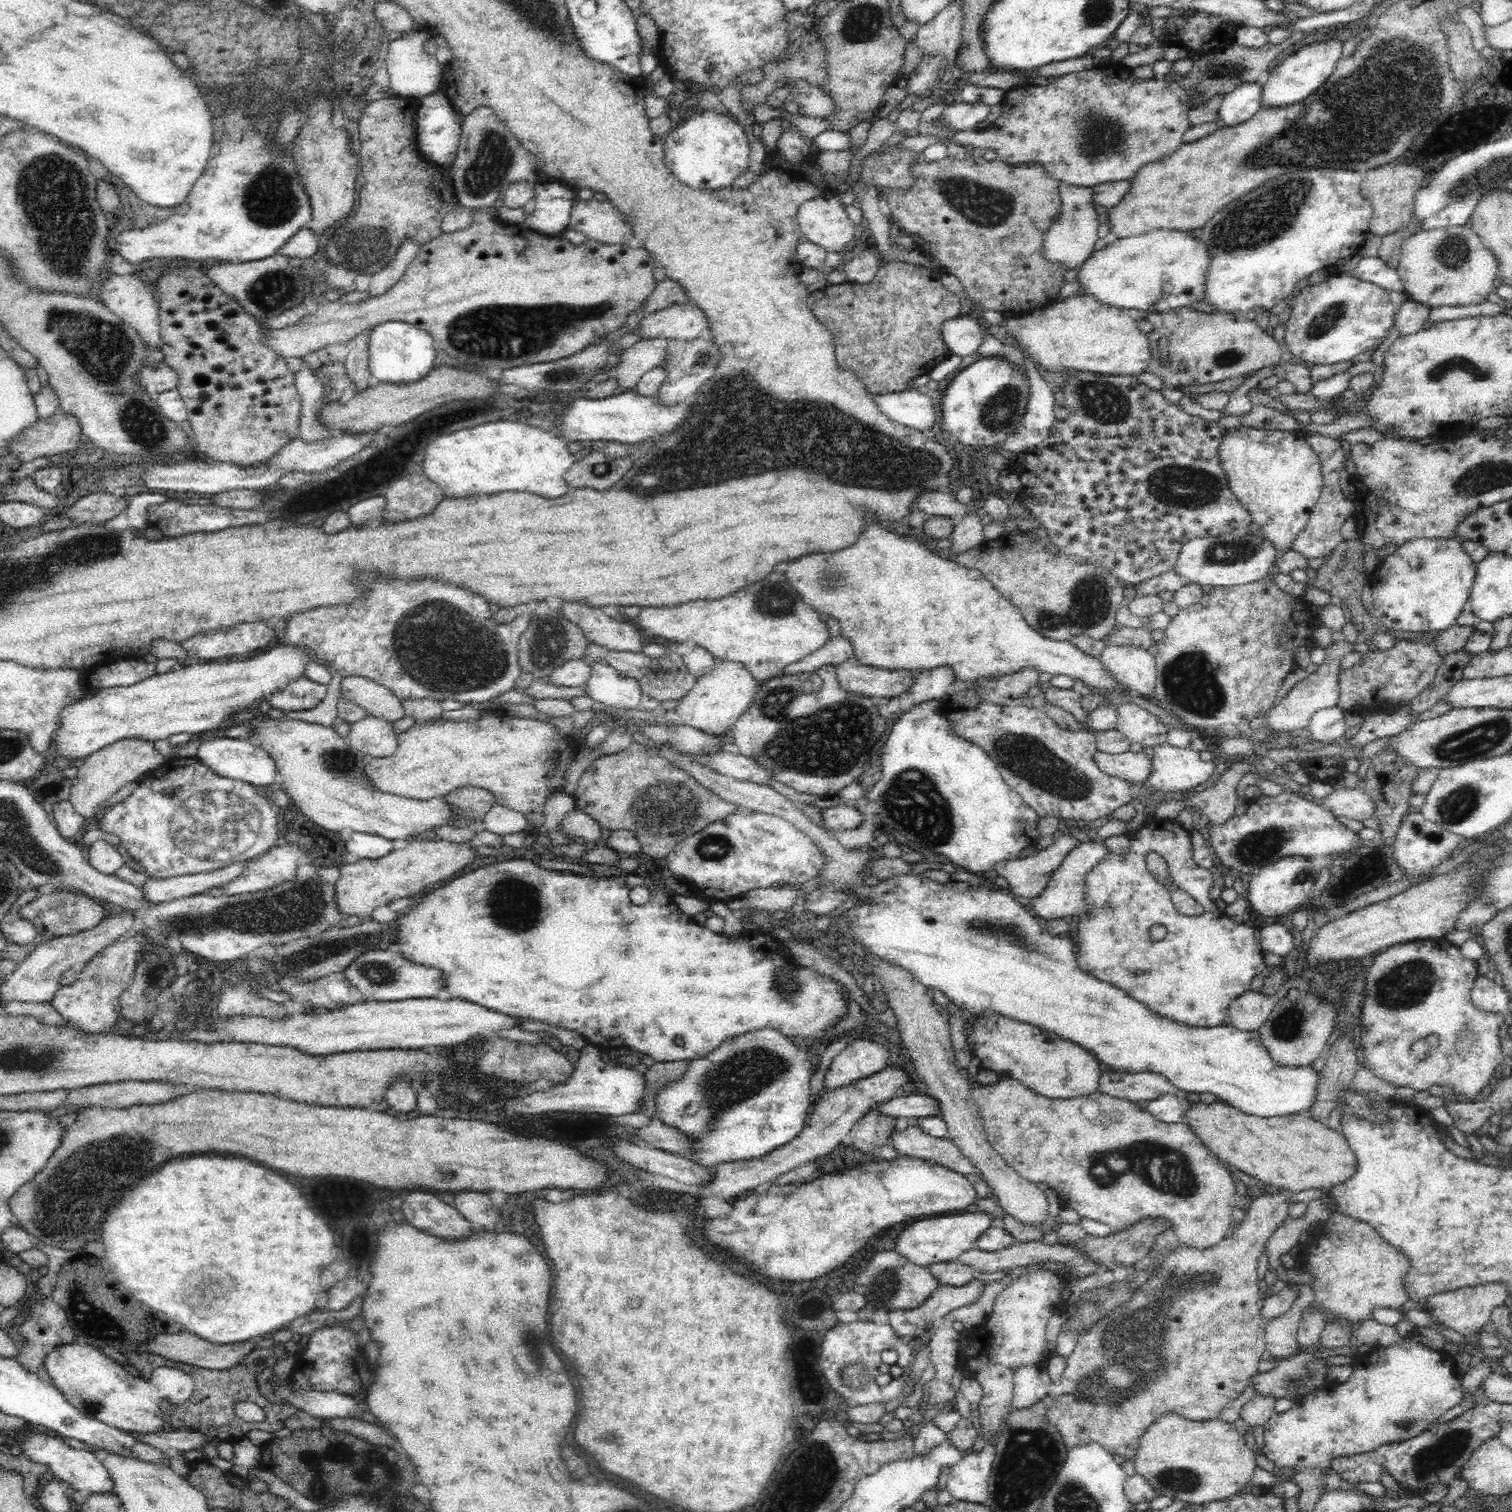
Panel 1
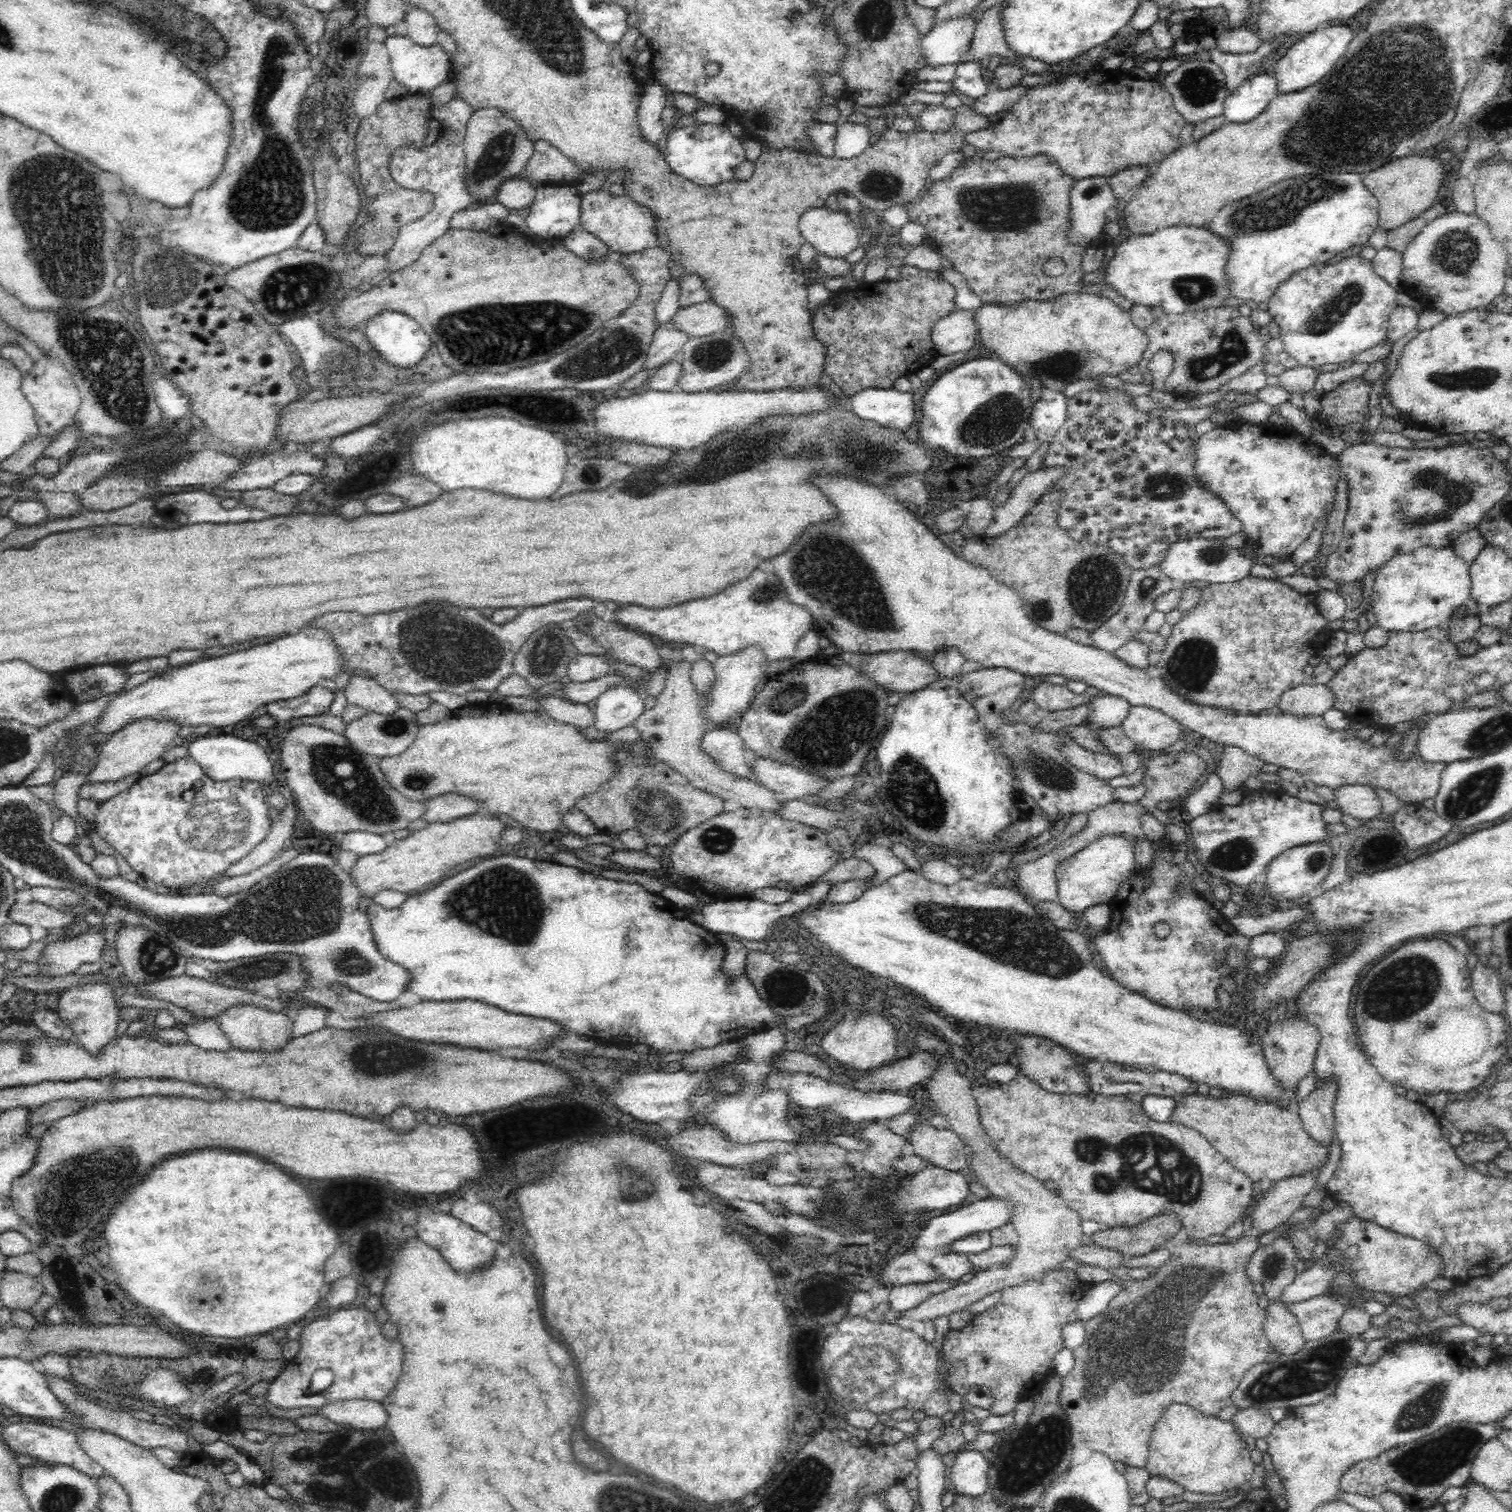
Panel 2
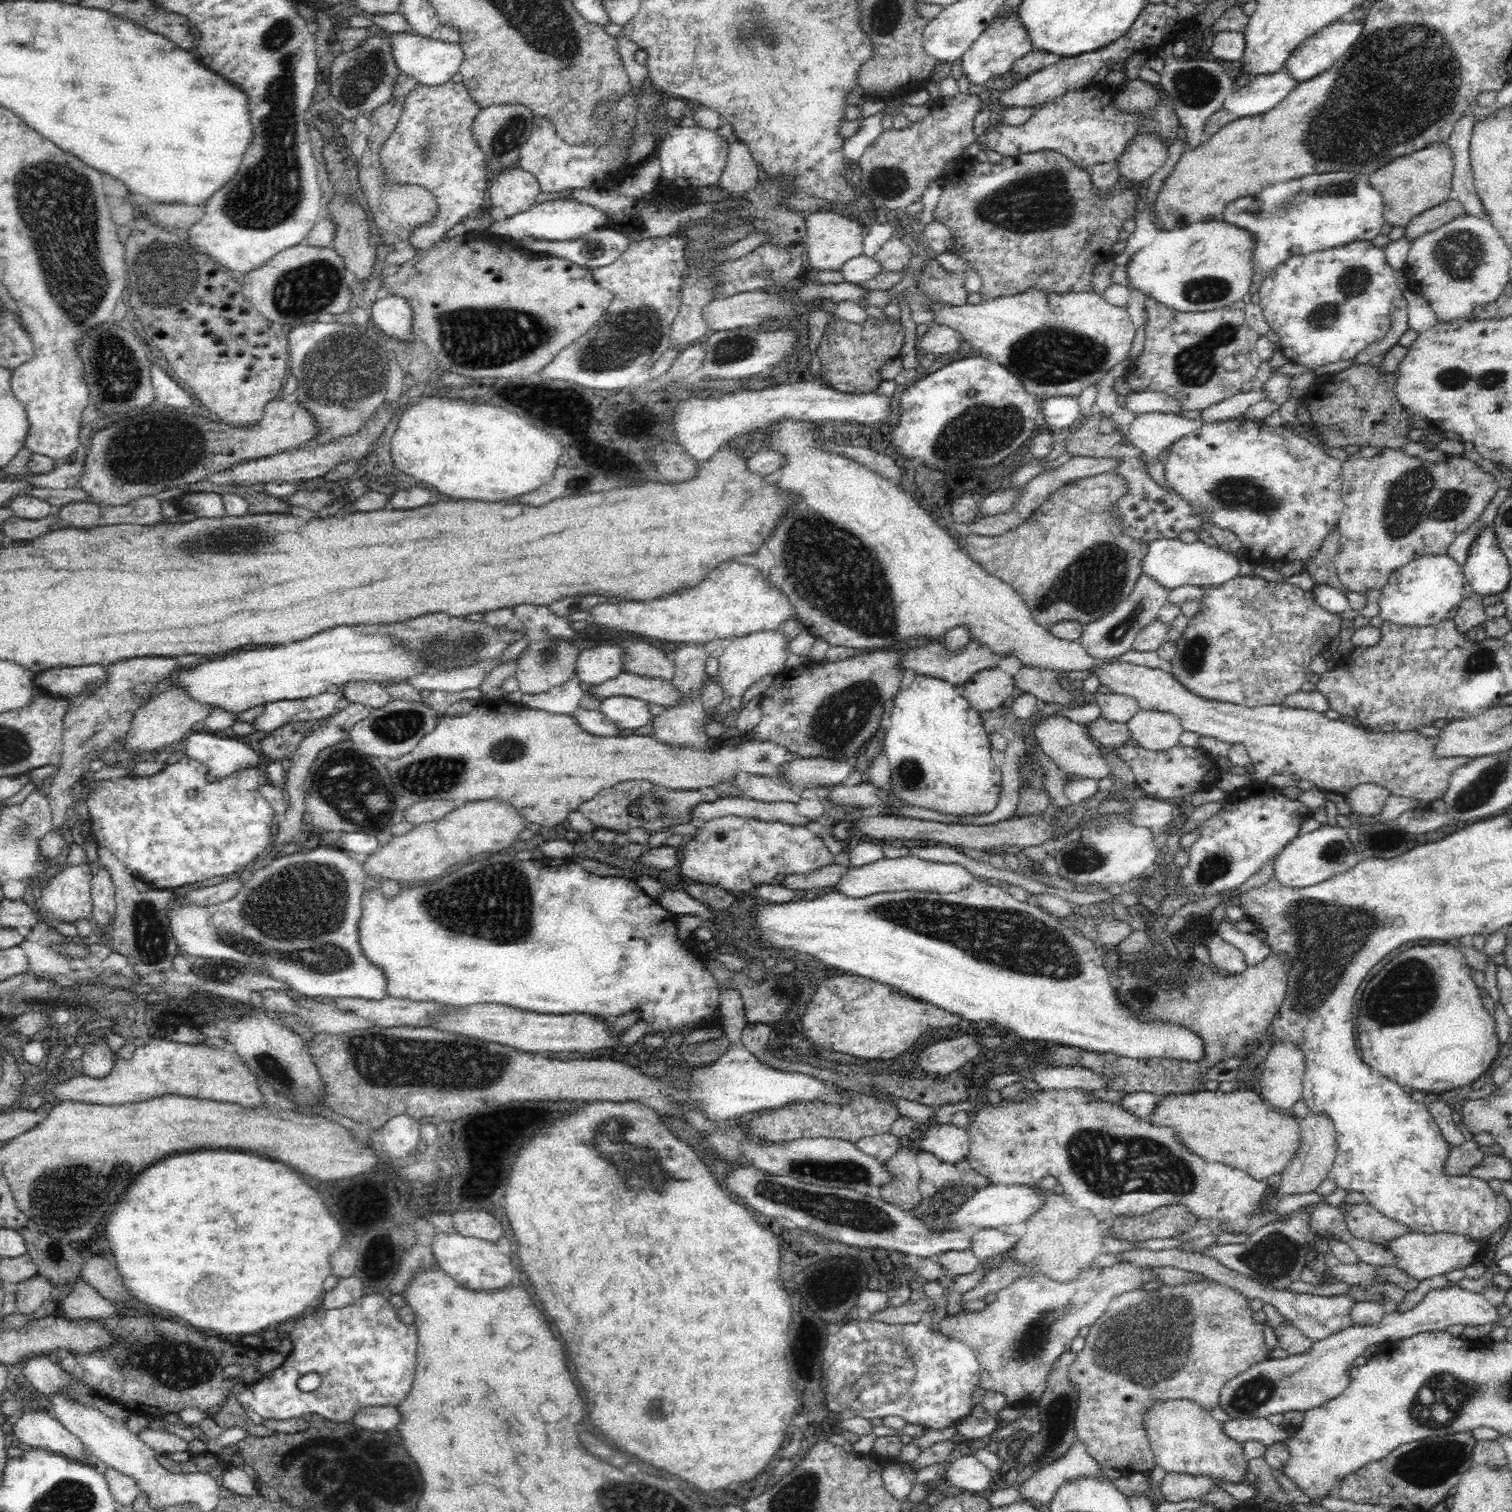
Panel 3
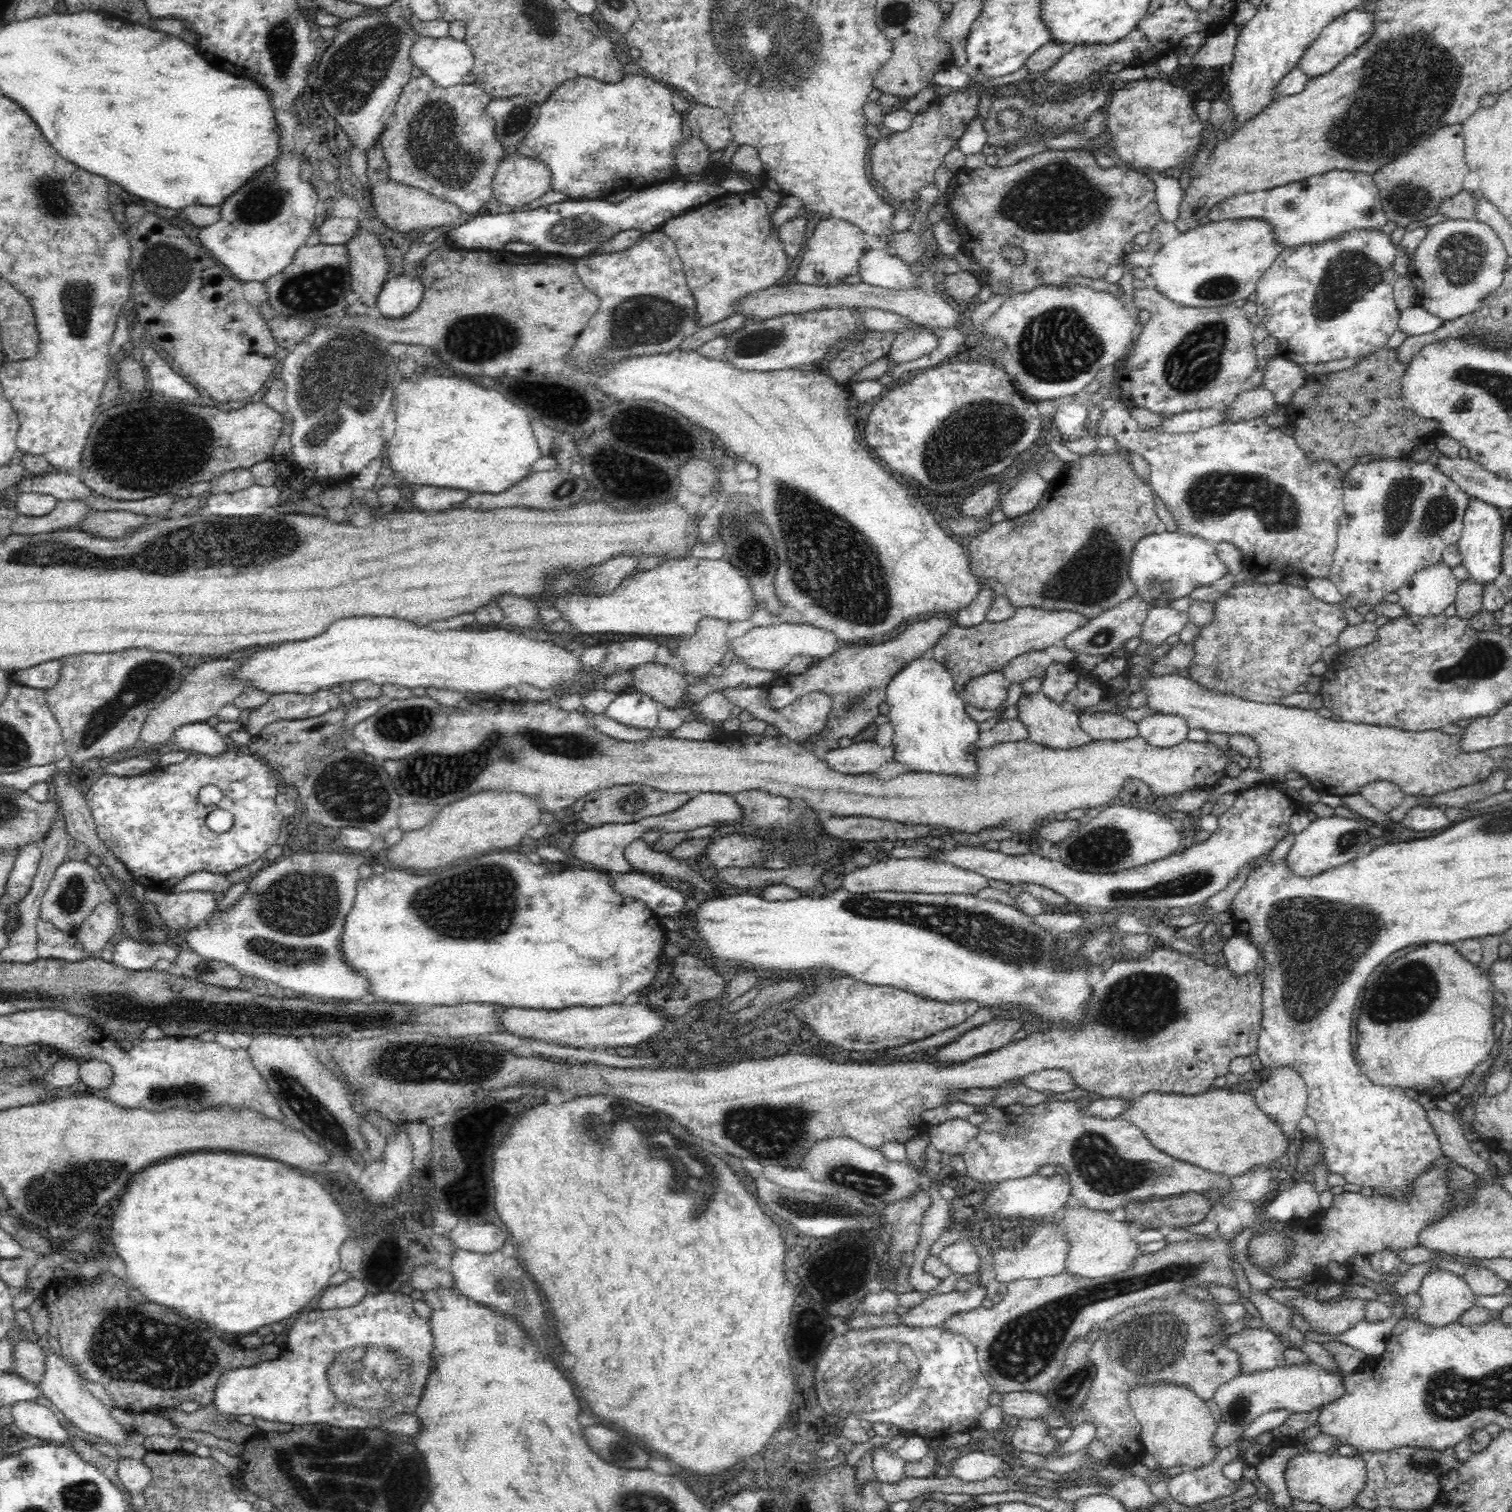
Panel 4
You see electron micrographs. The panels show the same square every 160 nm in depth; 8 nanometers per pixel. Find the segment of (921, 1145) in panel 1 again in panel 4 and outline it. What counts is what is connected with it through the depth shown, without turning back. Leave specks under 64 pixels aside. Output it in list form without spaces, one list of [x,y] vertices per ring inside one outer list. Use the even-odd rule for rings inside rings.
[[[954,1118],[930,1128],[927,1136],[940,1153],[963,1155],[969,1141],[979,1134],[979,1127],[968,1120]]]

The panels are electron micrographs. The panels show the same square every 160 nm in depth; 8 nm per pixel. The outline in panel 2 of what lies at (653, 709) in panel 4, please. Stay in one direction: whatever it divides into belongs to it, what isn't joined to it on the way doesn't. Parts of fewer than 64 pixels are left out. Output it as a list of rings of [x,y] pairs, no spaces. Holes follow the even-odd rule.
[[[613,684],[596,698],[592,709],[595,713],[593,726],[604,734],[610,734],[632,725],[644,712],[644,695],[633,686]]]

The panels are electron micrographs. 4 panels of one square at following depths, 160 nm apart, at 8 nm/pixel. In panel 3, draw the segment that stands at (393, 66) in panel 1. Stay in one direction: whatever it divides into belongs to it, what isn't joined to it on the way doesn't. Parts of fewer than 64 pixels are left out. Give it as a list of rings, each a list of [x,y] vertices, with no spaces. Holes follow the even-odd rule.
[[[378,26],[370,28],[370,32],[386,40],[390,47],[390,56],[396,68],[404,76],[414,78],[424,86],[438,86],[458,72],[463,59],[463,52],[459,43],[442,42],[439,38],[420,38],[413,33],[389,33]]]

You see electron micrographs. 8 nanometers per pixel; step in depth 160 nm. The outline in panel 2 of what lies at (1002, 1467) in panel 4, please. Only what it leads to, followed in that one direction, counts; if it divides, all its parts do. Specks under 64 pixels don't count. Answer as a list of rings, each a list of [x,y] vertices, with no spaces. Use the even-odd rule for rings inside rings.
[[[974,1449],[958,1453],[949,1476],[956,1495],[988,1497],[989,1456]]]

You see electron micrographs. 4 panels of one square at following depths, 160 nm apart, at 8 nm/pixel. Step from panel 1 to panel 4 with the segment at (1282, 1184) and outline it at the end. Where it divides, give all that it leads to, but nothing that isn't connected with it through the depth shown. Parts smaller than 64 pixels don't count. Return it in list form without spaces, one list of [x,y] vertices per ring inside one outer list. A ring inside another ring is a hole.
[[[1212,1088],[1195,1096],[1185,1096],[1180,1093],[1148,1092],[1142,1098],[1127,1102],[1127,1108],[1119,1115],[1121,1120],[1134,1124],[1145,1138],[1167,1156],[1197,1165],[1207,1172],[1222,1172],[1226,1176],[1244,1175],[1252,1166],[1264,1166],[1275,1162],[1288,1150],[1289,1138],[1272,1121],[1265,1112],[1257,1108],[1255,1098],[1250,1088],[1230,1090]]]

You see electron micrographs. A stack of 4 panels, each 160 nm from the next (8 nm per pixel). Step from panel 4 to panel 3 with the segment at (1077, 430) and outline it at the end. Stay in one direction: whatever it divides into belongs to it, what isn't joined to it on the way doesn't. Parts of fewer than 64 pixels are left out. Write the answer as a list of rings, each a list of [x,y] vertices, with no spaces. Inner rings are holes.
[[[1077,397],[1043,398],[1041,406],[1042,421],[1048,426],[1047,430],[1051,434],[1066,429],[1076,417],[1080,416],[1081,411]]]

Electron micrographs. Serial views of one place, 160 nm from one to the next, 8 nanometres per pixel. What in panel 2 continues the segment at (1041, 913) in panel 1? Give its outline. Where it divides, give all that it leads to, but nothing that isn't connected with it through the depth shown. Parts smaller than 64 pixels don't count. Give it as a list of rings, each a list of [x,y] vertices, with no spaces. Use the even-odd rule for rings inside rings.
[[[1102,836],[1063,860],[1056,868],[1057,894],[1055,902],[1066,912],[1078,914],[1083,910],[1107,904],[1114,896],[1118,880],[1134,872],[1134,845],[1120,836]]]

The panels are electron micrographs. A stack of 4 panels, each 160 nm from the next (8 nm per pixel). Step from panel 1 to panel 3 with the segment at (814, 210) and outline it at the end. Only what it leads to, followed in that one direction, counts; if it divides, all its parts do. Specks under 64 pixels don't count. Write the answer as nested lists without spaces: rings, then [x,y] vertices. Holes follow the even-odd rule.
[[[830,209],[810,213],[805,220],[805,249],[808,255],[809,269],[812,271],[838,271],[847,260],[863,254],[862,225],[848,219],[840,212]]]

